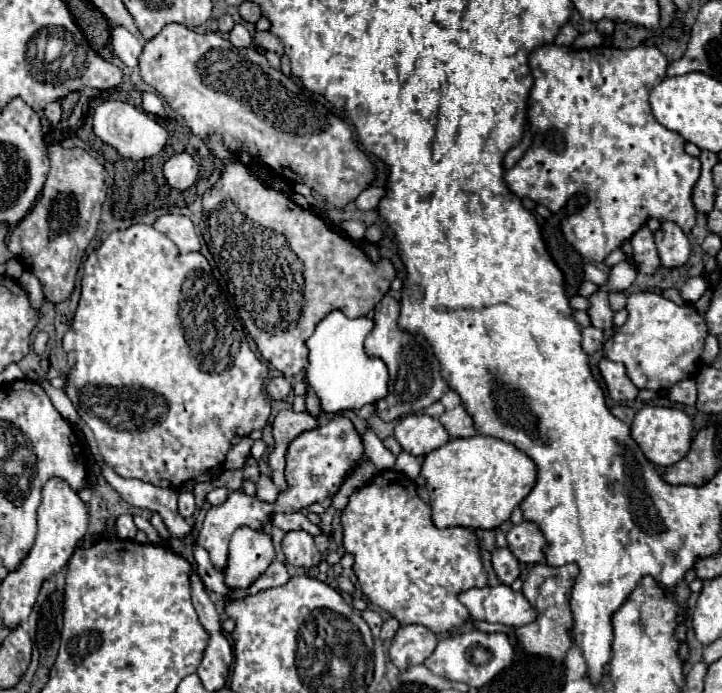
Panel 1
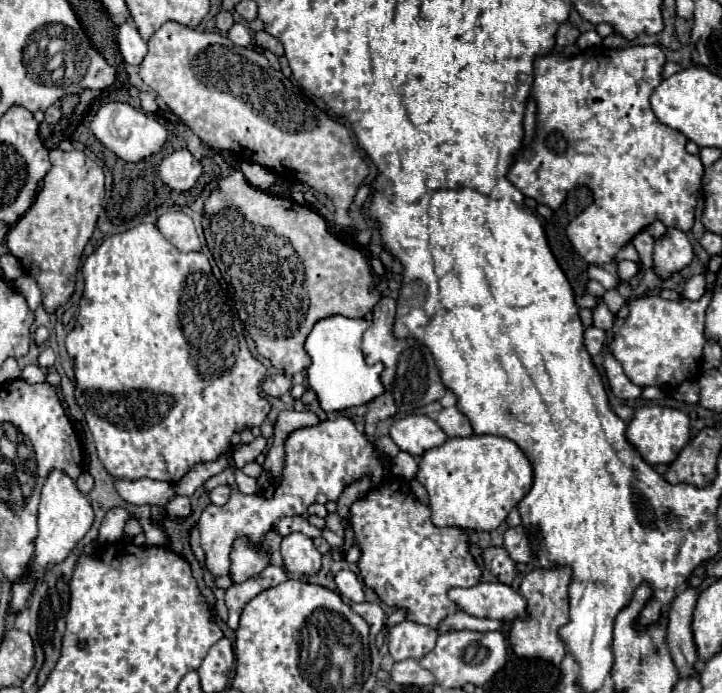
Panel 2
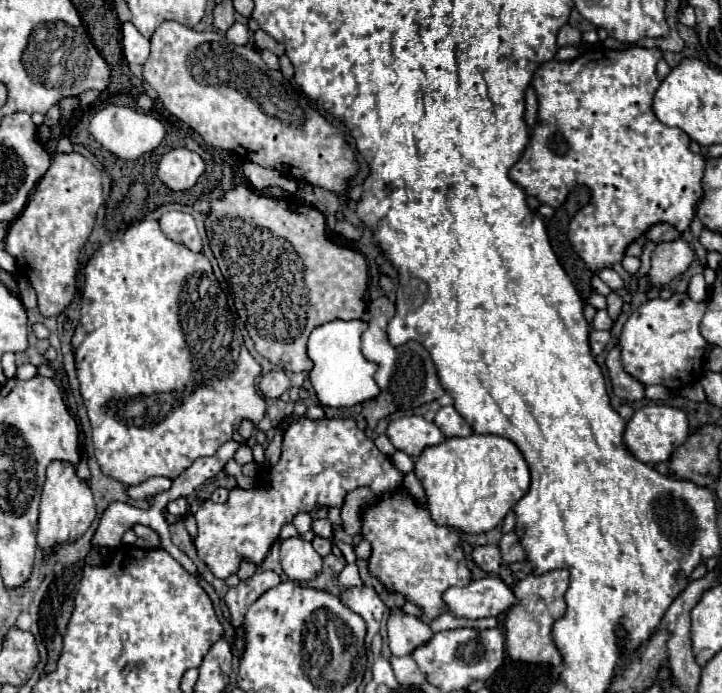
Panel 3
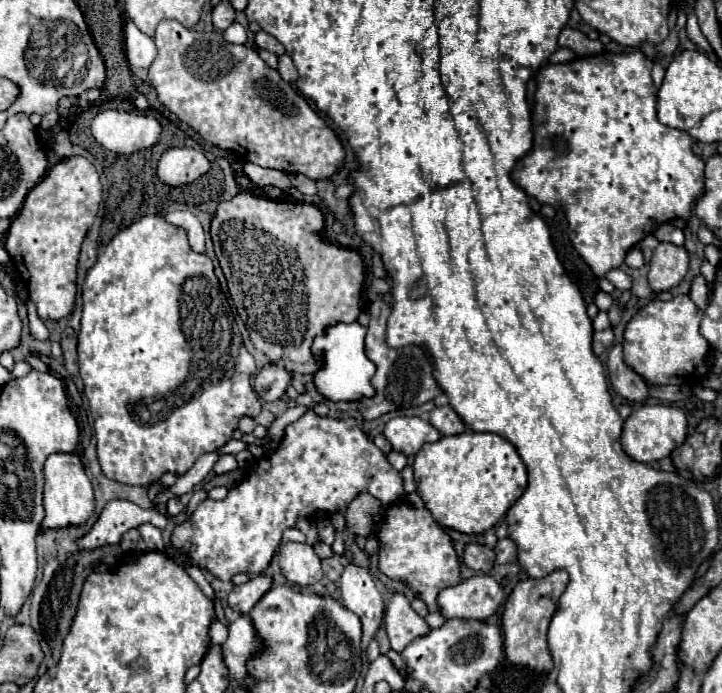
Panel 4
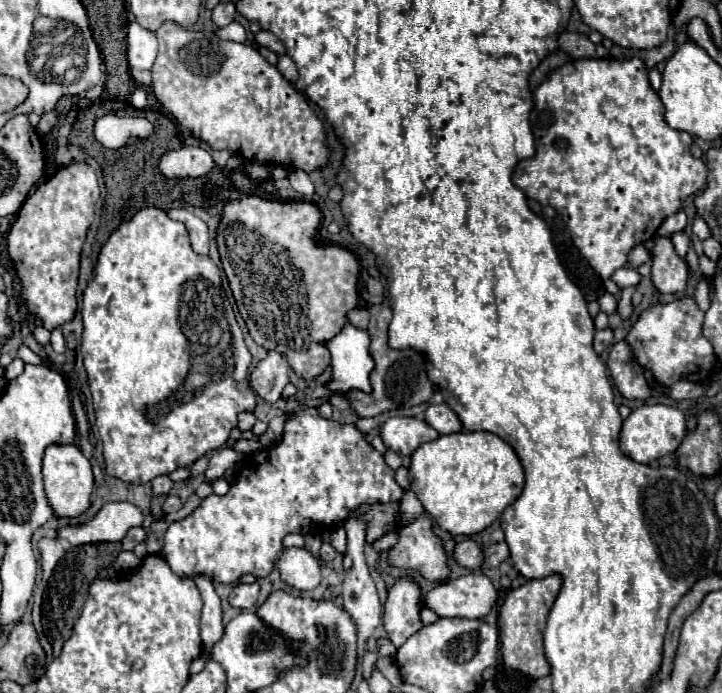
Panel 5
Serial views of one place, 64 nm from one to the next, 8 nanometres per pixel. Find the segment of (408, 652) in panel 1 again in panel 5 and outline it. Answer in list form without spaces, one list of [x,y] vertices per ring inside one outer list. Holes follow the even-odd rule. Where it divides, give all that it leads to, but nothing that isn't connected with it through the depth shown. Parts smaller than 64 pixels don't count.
[[[400,578],[384,602],[384,628],[390,642],[400,648],[412,634],[424,628],[420,620],[420,588],[410,578]]]

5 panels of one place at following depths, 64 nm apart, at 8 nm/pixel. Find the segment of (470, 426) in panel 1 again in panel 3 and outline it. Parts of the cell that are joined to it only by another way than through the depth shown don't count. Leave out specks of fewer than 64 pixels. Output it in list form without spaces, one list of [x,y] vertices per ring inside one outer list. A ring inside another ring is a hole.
[[[444,406],[438,410],[434,424],[444,432],[446,438],[450,436],[470,436],[472,428],[466,424],[466,420],[456,412],[454,406]]]

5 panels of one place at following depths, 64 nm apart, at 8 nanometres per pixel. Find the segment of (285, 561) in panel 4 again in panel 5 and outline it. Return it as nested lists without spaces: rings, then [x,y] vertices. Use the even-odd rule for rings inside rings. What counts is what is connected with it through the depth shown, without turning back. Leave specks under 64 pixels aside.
[[[284,548],[278,558],[282,580],[296,590],[312,590],[320,584],[320,564],[306,548]]]

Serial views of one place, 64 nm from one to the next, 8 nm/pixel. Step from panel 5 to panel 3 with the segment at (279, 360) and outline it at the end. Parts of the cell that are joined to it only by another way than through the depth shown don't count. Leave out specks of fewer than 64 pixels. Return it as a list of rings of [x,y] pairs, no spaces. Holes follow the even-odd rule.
[[[268,372],[260,378],[258,386],[266,398],[280,398],[280,394],[286,392],[292,384],[284,372]]]

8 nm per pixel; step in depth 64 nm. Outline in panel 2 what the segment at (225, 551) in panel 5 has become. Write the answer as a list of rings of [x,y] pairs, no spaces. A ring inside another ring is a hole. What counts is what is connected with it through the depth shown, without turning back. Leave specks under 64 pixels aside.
[[[338,416],[336,420],[324,420],[318,426],[300,428],[292,432],[286,440],[286,460],[282,470],[282,482],[276,486],[272,498],[262,498],[258,494],[242,494],[232,490],[230,500],[224,506],[210,504],[200,516],[200,544],[206,552],[206,566],[214,576],[226,576],[230,570],[230,548],[236,536],[248,536],[260,542],[264,534],[274,528],[276,520],[282,516],[306,514],[308,506],[314,502],[326,504],[336,502],[344,486],[362,476],[372,476],[374,486],[382,482],[388,470],[380,464],[372,444],[364,434],[360,434],[350,418]]]

